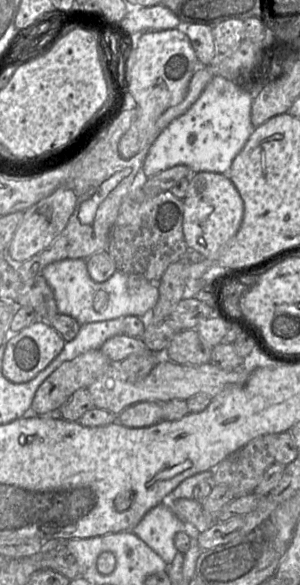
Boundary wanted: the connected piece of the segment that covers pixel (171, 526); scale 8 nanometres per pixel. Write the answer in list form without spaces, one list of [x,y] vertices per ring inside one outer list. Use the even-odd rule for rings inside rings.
[[[161,502],[150,509],[132,531],[170,564],[178,552],[174,536],[184,531],[184,524],[170,508],[170,503]]]

